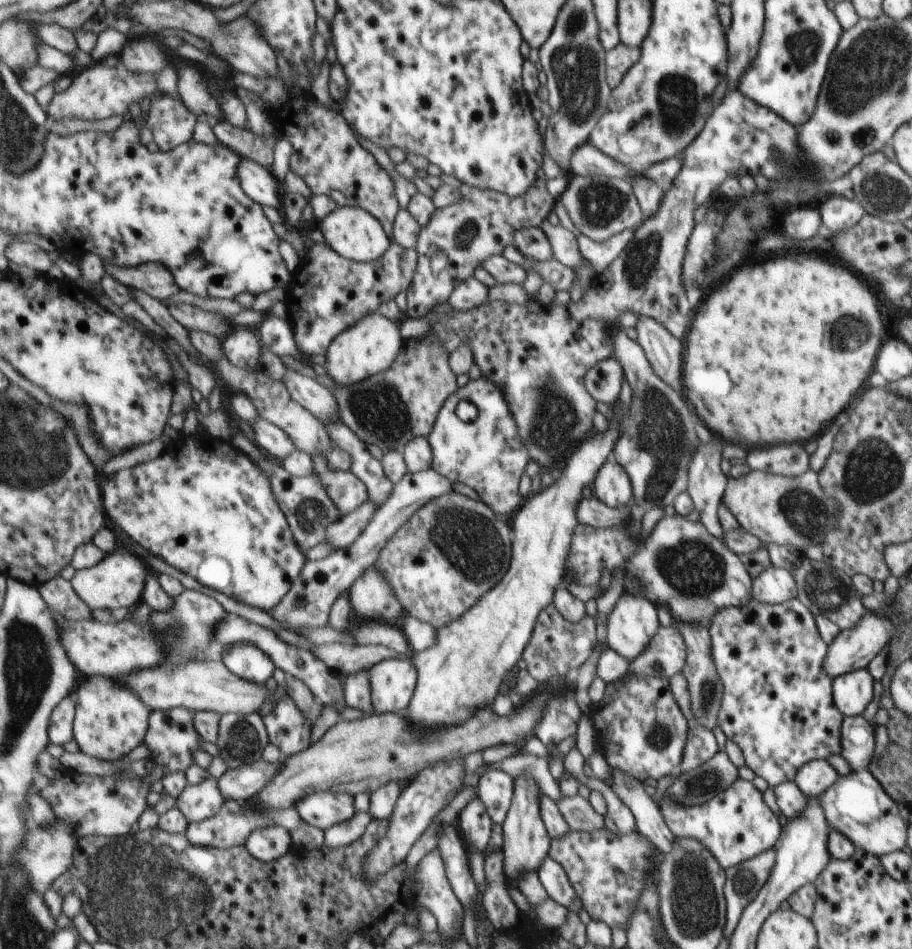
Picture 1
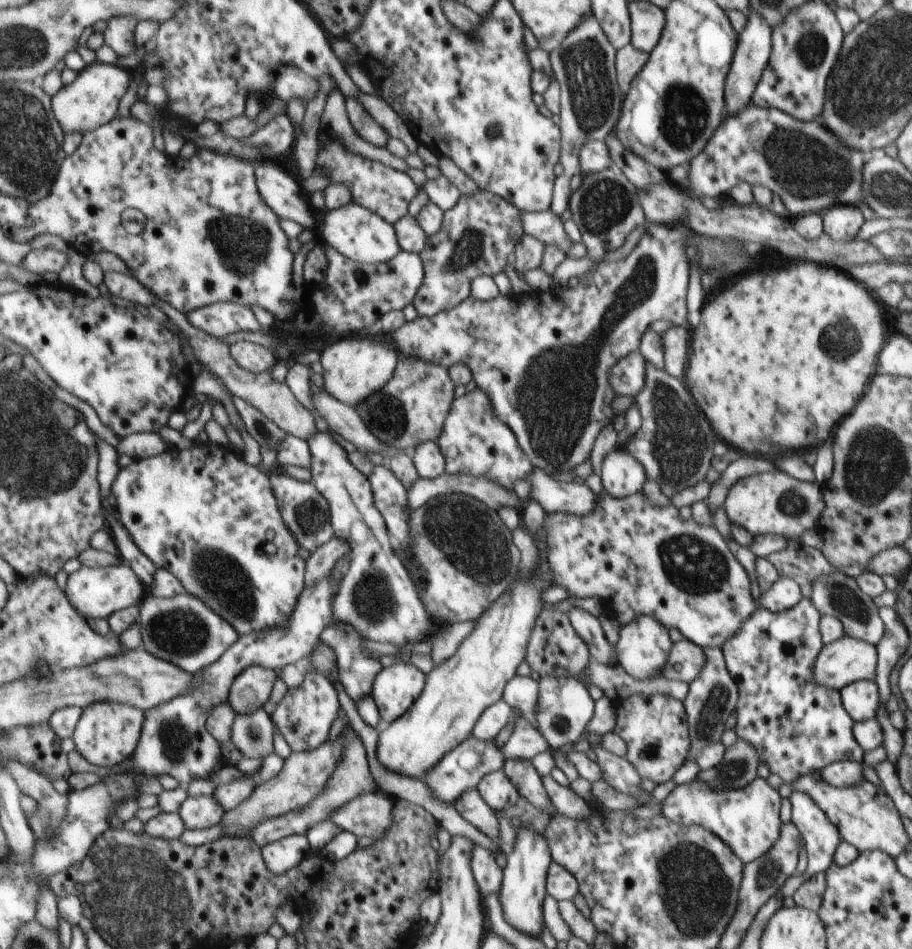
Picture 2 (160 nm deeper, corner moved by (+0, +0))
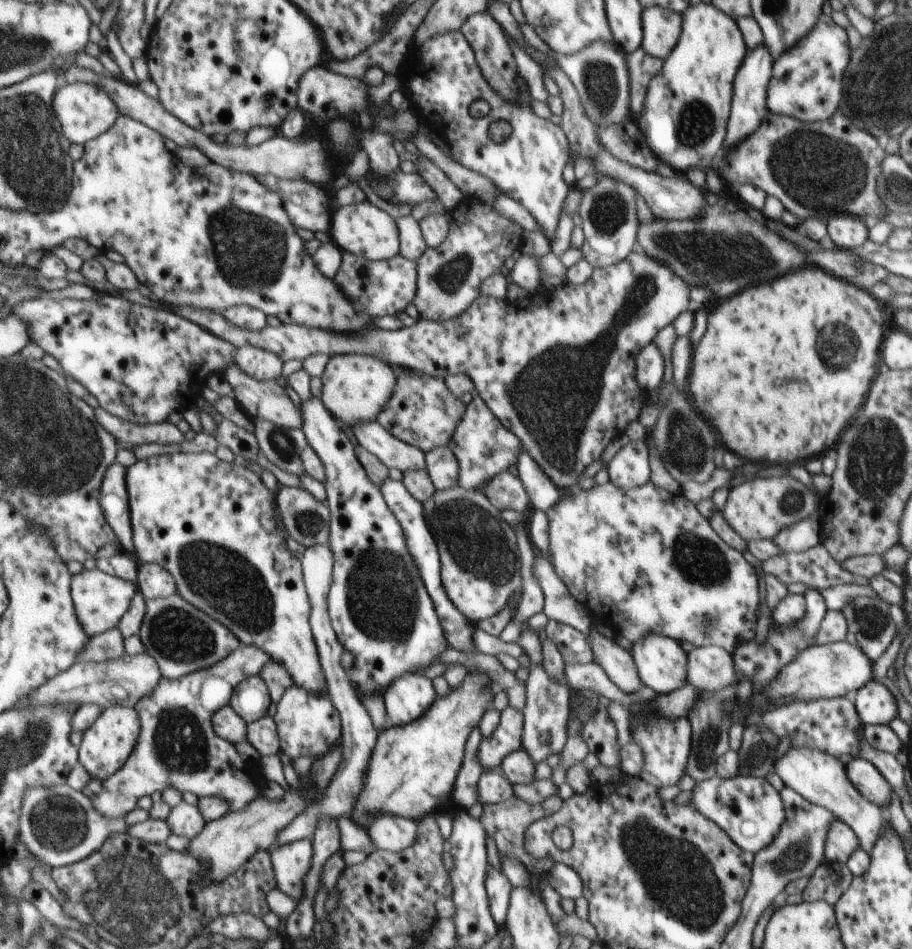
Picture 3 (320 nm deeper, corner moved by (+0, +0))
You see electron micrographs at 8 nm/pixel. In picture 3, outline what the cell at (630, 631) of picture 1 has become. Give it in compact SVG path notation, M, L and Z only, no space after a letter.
M650 633L632 644L629 652L642 685L649 687L656 695L672 693L686 685L686 653L680 644L667 636Z

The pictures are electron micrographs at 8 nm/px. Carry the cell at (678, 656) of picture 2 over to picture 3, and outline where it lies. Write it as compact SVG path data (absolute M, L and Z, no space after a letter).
M717 646L695 647L686 654L686 683L702 692L735 686L733 655Z

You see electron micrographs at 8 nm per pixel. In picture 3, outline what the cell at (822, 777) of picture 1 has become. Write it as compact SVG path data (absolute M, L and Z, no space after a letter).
M854 758L845 764L846 776L867 800L886 809L891 798L891 786L886 779L865 760Z

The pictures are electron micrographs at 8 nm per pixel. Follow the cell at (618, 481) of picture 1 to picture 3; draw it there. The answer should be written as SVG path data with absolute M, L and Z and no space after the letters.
M645 439L629 441L605 466L609 481L618 488L634 489L650 481L648 445Z

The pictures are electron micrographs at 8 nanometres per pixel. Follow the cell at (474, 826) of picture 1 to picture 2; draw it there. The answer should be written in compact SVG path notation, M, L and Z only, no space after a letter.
M476 845L472 860L472 869L484 896L499 894L504 881L504 870L488 848Z

